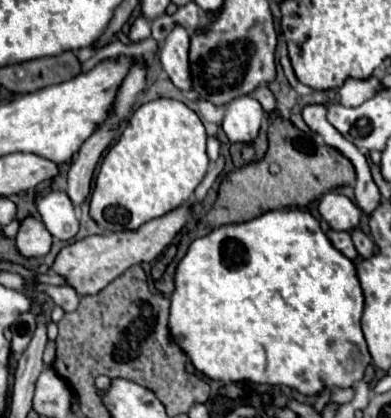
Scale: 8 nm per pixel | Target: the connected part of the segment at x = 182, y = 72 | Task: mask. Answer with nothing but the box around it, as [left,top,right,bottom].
[161,27,191,91]

